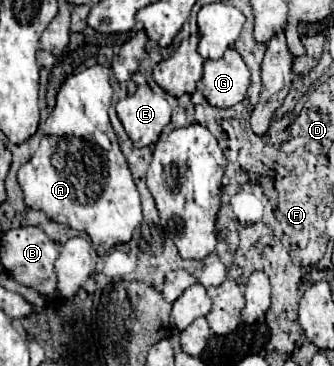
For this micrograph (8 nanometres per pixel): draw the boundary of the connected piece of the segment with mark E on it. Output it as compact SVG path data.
M139 72L133 74L132 80L137 84L137 92L133 96L127 96L127 98L123 98L123 100L117 102L117 116L119 116L119 120L121 120L125 132L131 138L131 142L133 142L135 148L153 146L157 142L161 130L169 124L171 108L169 108L169 104L167 104L167 100L163 96L155 94L149 88L149 84L147 84L147 80L143 74Z

